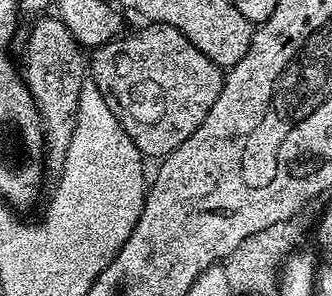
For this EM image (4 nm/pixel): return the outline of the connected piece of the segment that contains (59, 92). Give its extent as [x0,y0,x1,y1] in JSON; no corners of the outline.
[24,16,86,164]

